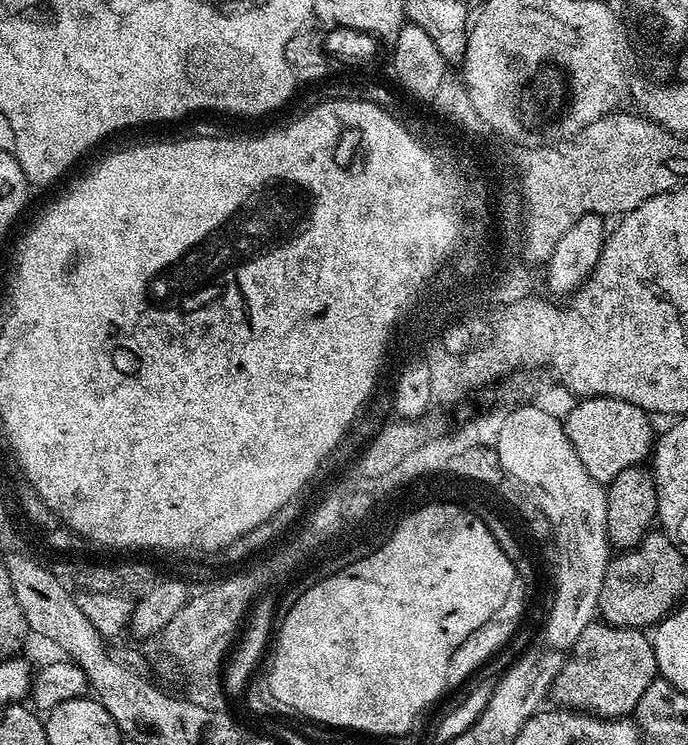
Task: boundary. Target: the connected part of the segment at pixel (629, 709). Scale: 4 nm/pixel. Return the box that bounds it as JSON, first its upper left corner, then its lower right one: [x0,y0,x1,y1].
[550,622,657,718]

